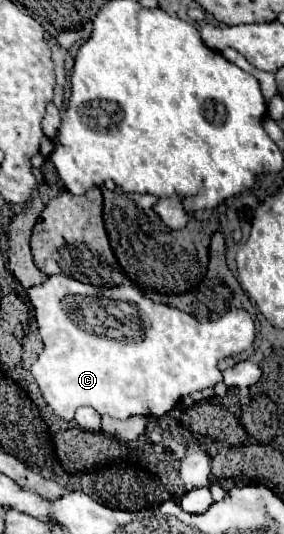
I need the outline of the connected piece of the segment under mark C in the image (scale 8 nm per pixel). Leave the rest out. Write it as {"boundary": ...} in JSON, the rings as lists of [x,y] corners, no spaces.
{"boundary":[[[63,273],[47,277],[41,285],[27,289],[27,297],[35,307],[39,335],[43,339],[43,353],[31,365],[31,375],[39,385],[45,403],[65,421],[71,421],[75,409],[91,405],[99,415],[113,419],[127,419],[133,415],[161,417],[169,413],[183,397],[213,389],[219,383],[219,359],[251,349],[255,339],[255,325],[247,311],[233,309],[215,321],[199,321],[175,307],[155,303],[137,287],[95,287],[79,283]]]}

